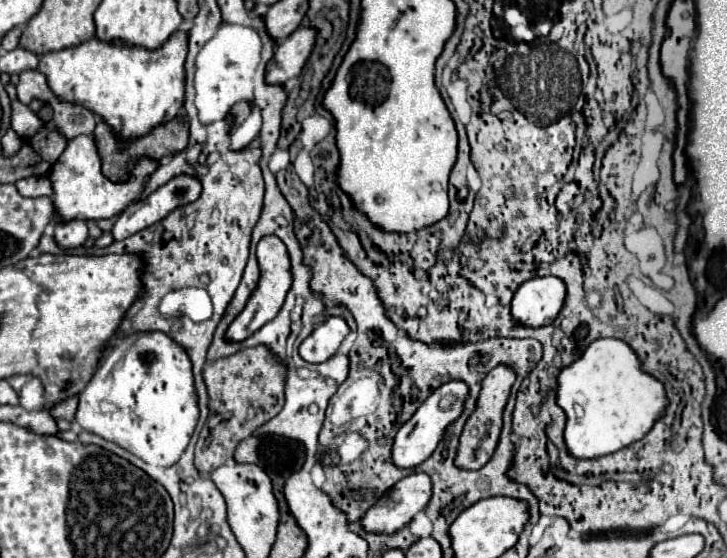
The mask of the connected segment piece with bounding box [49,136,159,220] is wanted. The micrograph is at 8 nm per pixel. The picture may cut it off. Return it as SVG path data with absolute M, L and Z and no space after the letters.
M77 136L71 142L67 142L65 152L53 164L51 174L49 174L49 180L55 190L55 198L53 198L55 212L61 214L63 220L111 218L111 216L123 212L135 198L141 196L149 176L157 170L157 166L159 166L157 160L153 160L149 156L139 156L125 182L111 182L101 172L101 156L97 152L97 142L93 140L93 136Z

